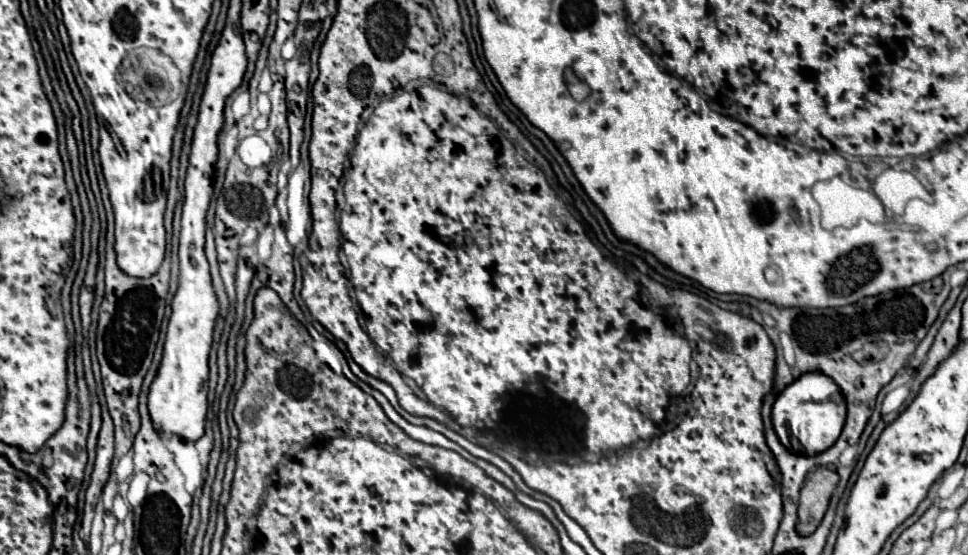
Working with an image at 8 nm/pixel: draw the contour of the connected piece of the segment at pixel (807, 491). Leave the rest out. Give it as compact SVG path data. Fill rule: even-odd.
M818 467L812 471L802 489L800 489L800 503L798 503L798 533L810 535L822 521L830 495L838 485L838 473L832 467Z

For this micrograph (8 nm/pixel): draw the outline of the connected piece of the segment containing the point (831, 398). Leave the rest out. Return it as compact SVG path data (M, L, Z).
M822 371L802 373L794 379L774 401L772 407L772 423L782 445L796 453L816 455L840 437L846 421L846 399L838 385L826 377Z

